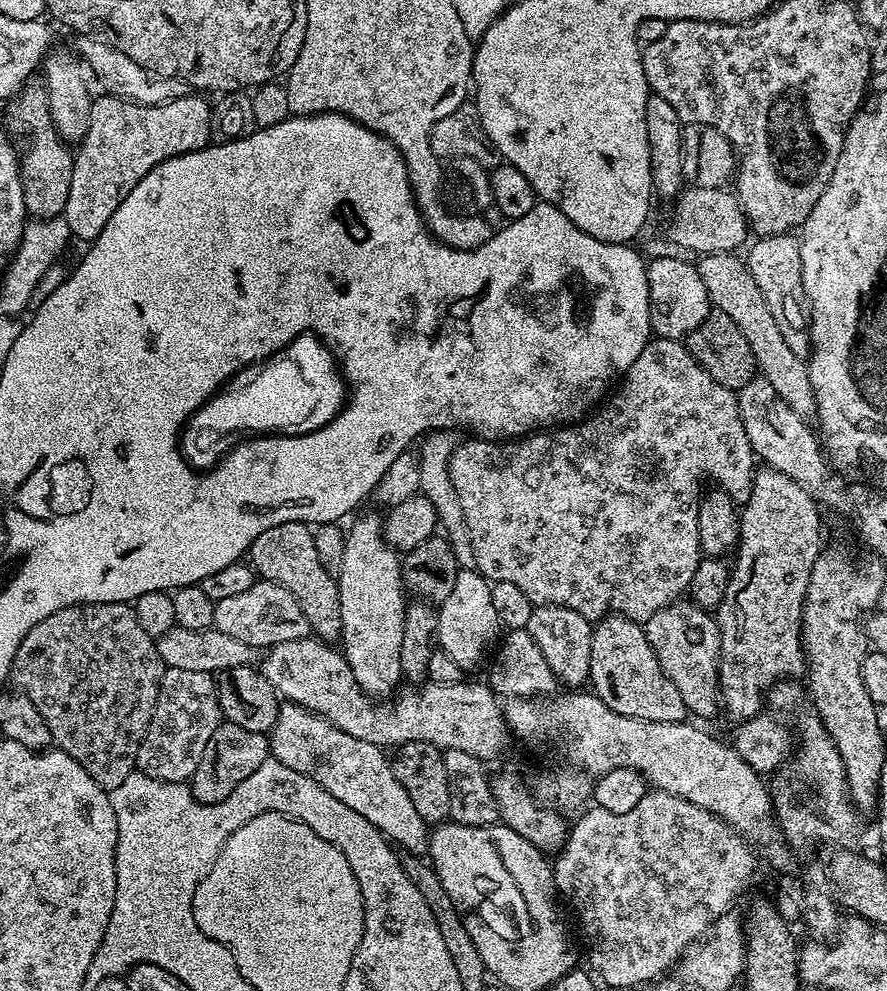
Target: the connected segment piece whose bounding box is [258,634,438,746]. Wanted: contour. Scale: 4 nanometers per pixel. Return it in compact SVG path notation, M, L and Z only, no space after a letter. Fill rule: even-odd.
M309 634L275 644L263 653L258 670L274 686L277 697L289 704L297 704L324 720L329 720L338 730L381 746L399 746L411 740L424 740L427 744L436 740L436 689L438 684L429 683L421 692L401 691L384 709L380 716L366 699L366 693L358 686L343 651L332 649L331 643ZM397 699L397 700L396 700ZM365 700L365 701L364 701ZM396 700L396 701L395 701Z

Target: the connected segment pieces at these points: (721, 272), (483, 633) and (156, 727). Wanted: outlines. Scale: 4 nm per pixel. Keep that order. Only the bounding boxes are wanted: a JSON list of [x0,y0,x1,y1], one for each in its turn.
[[698,252,816,418],[436,569,500,670],[136,668,222,784]]

